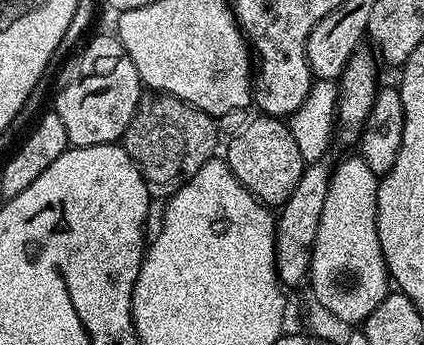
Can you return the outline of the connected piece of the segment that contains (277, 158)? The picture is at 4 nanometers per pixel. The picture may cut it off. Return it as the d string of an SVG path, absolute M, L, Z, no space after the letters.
M257 116L231 139L224 160L253 197L267 207L280 207L290 198L296 183L300 183L304 162L290 126L283 118Z

